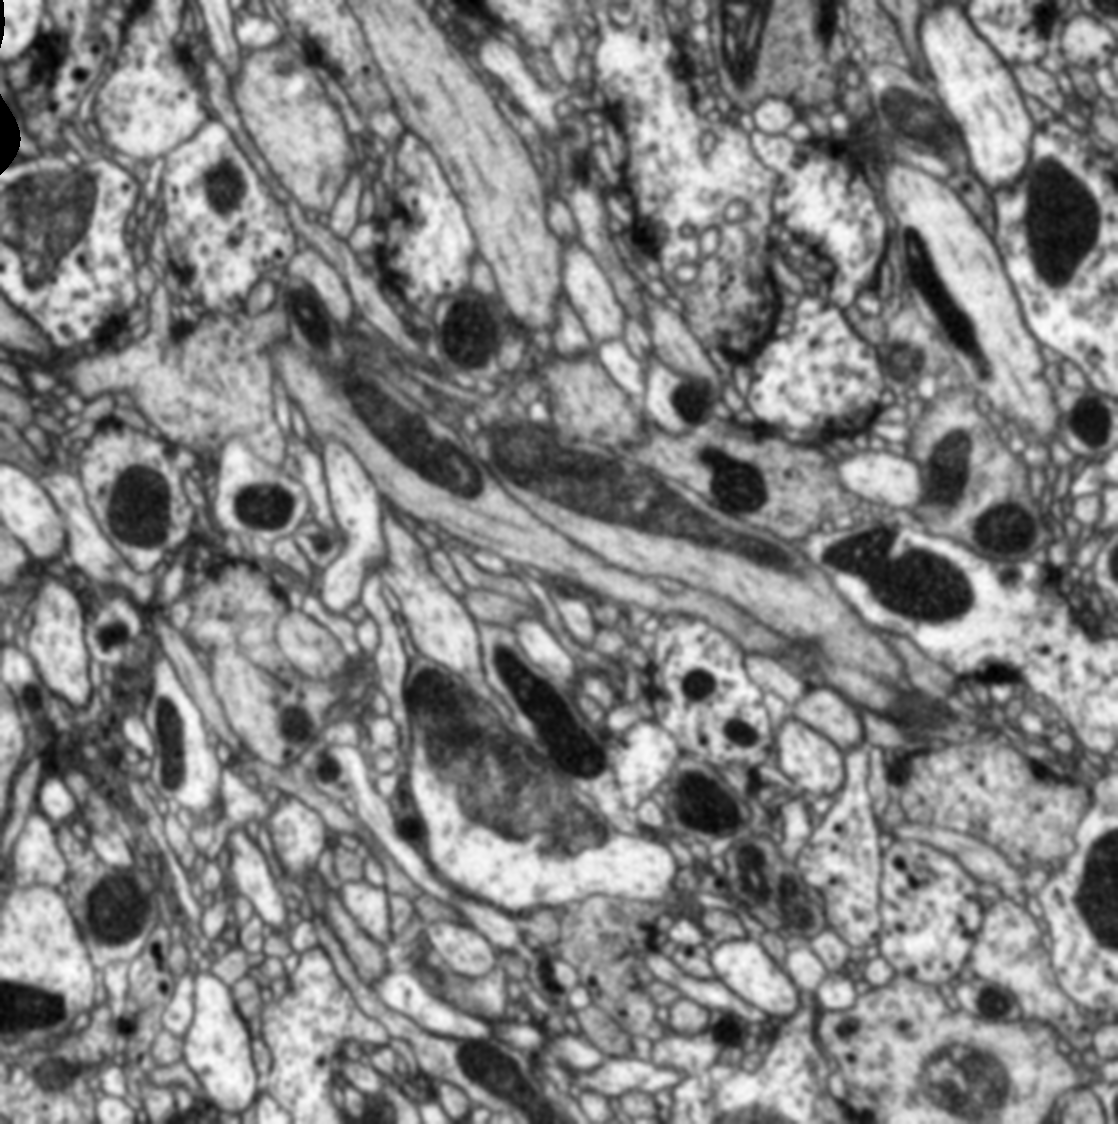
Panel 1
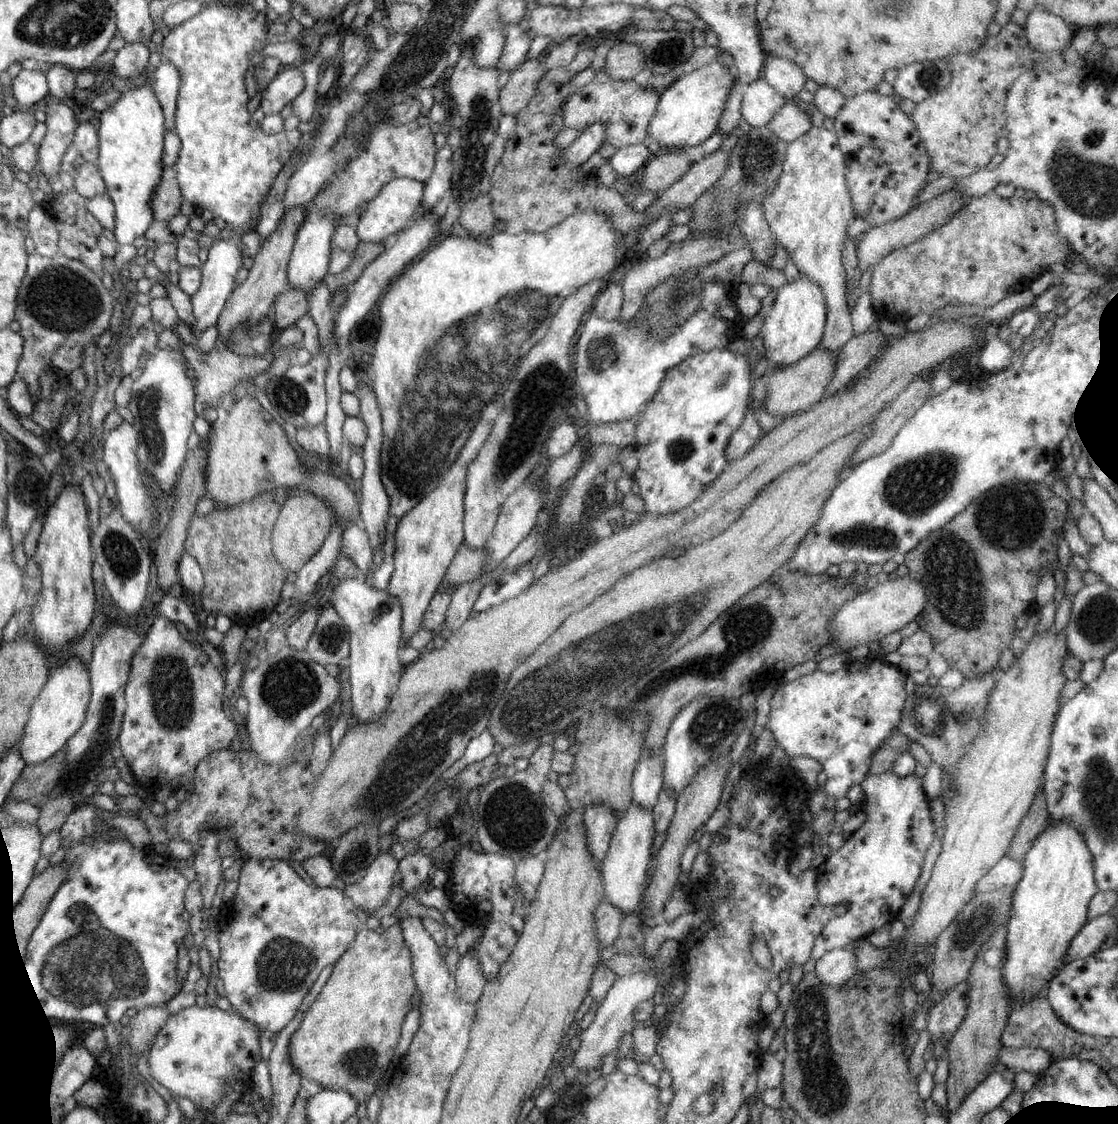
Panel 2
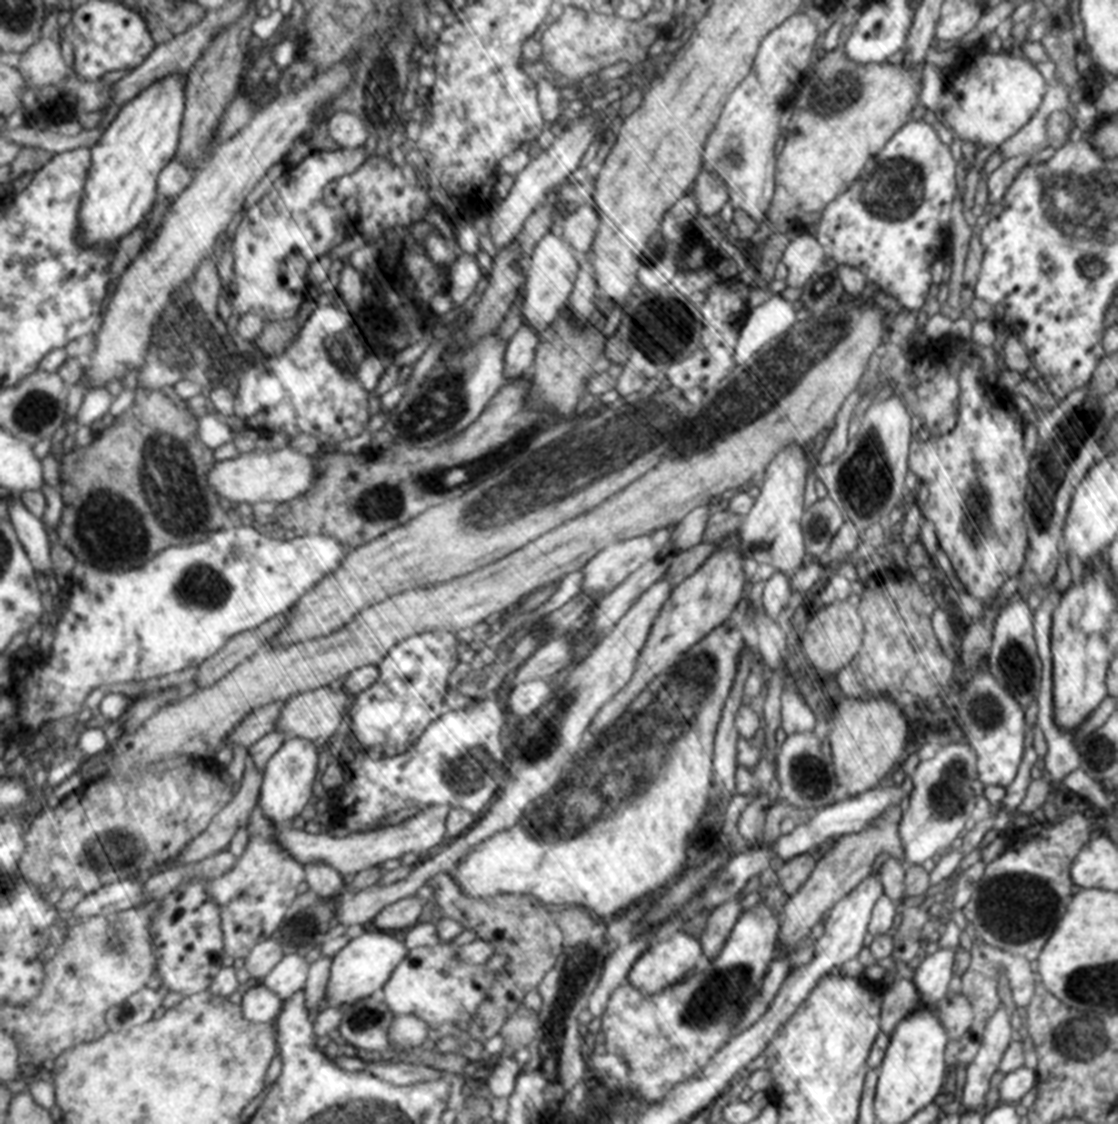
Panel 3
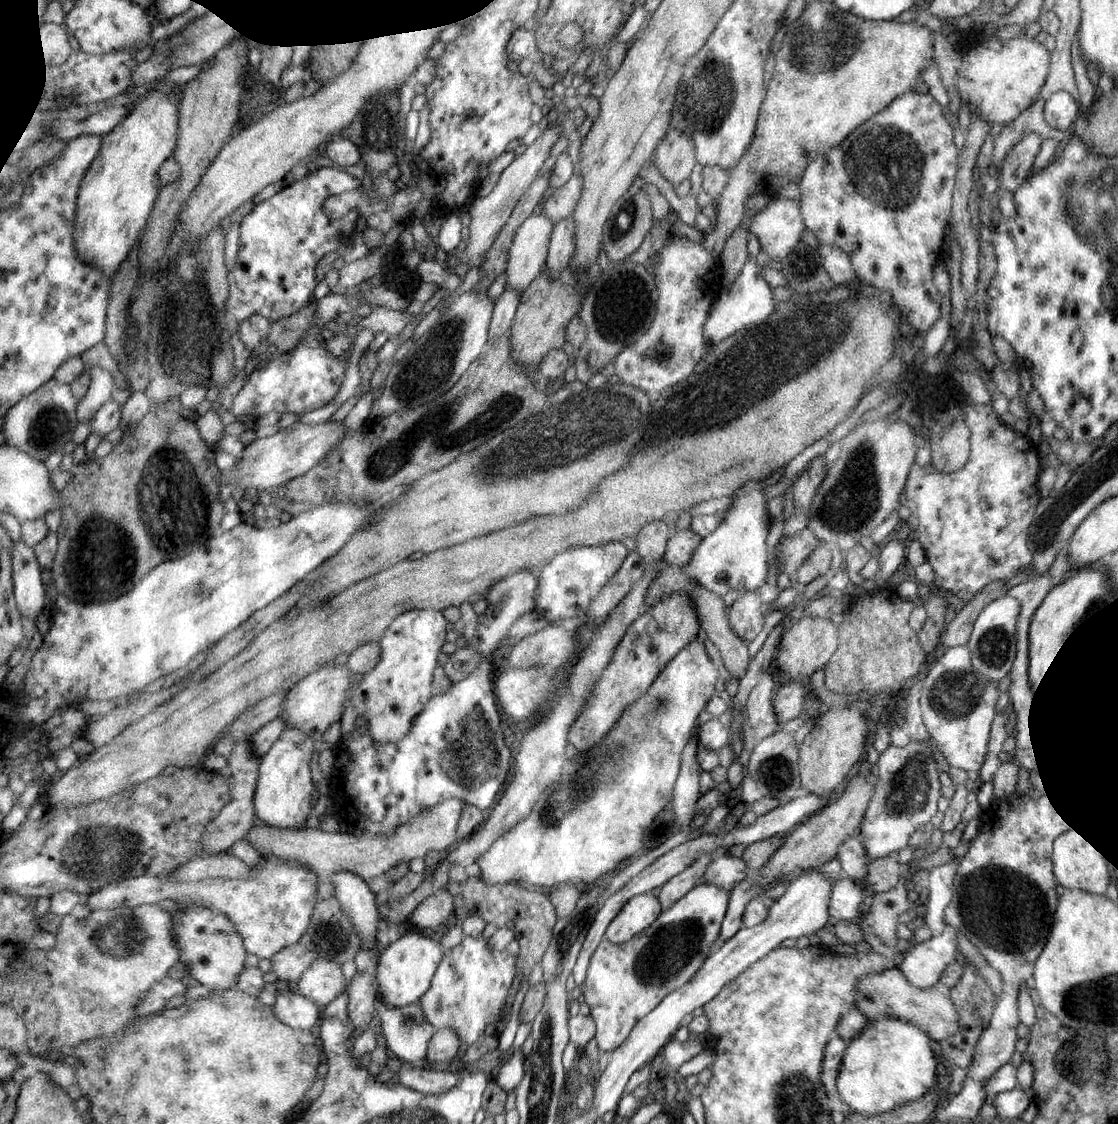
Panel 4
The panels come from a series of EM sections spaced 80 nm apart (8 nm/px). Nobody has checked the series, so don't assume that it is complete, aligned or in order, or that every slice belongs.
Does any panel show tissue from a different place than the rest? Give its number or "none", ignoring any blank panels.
none

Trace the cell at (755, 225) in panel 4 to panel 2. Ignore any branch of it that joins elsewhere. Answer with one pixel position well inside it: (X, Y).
(372, 891)

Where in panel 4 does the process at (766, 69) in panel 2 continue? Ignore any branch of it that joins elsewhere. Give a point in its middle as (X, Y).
(298, 1011)

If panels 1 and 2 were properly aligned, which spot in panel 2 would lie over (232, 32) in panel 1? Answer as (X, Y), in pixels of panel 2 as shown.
(311, 1108)

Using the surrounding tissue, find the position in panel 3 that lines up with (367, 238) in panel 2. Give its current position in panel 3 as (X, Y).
(692, 943)

